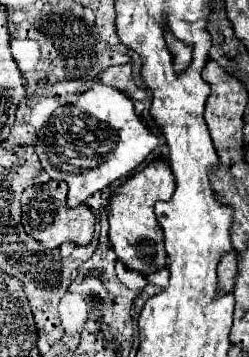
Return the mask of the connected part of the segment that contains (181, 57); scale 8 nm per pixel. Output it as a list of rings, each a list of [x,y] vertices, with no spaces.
[[[164,26],[164,36],[166,36],[168,50],[170,50],[172,58],[174,58],[174,70],[180,74],[180,72],[184,72],[184,70],[190,66],[190,62],[192,62],[192,46],[176,40],[166,26]]]

